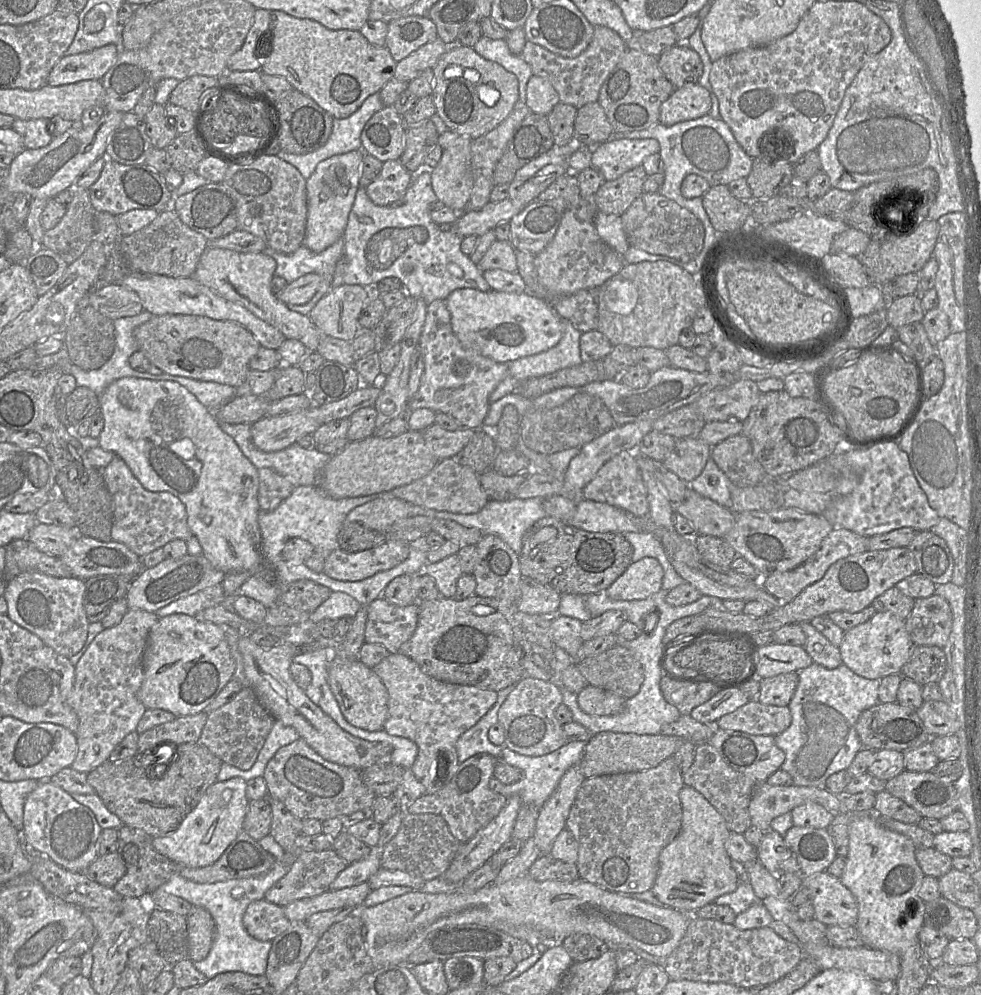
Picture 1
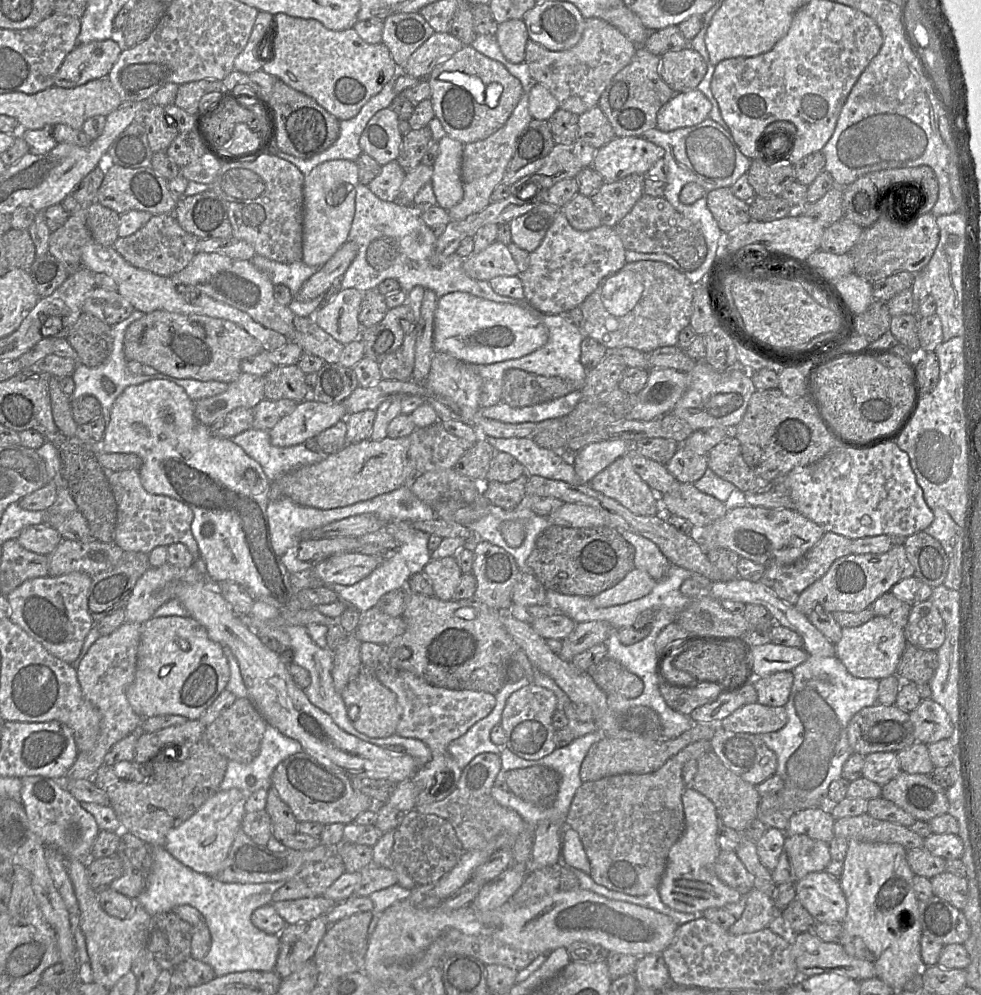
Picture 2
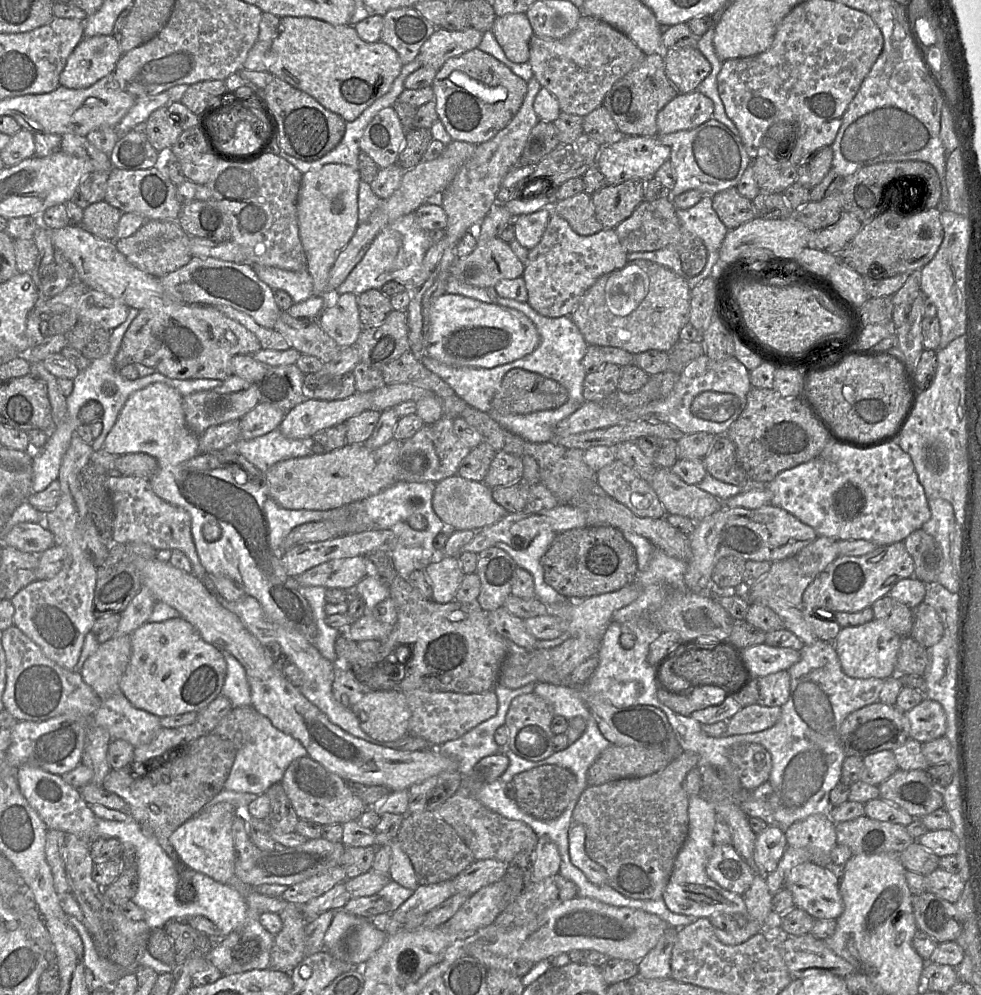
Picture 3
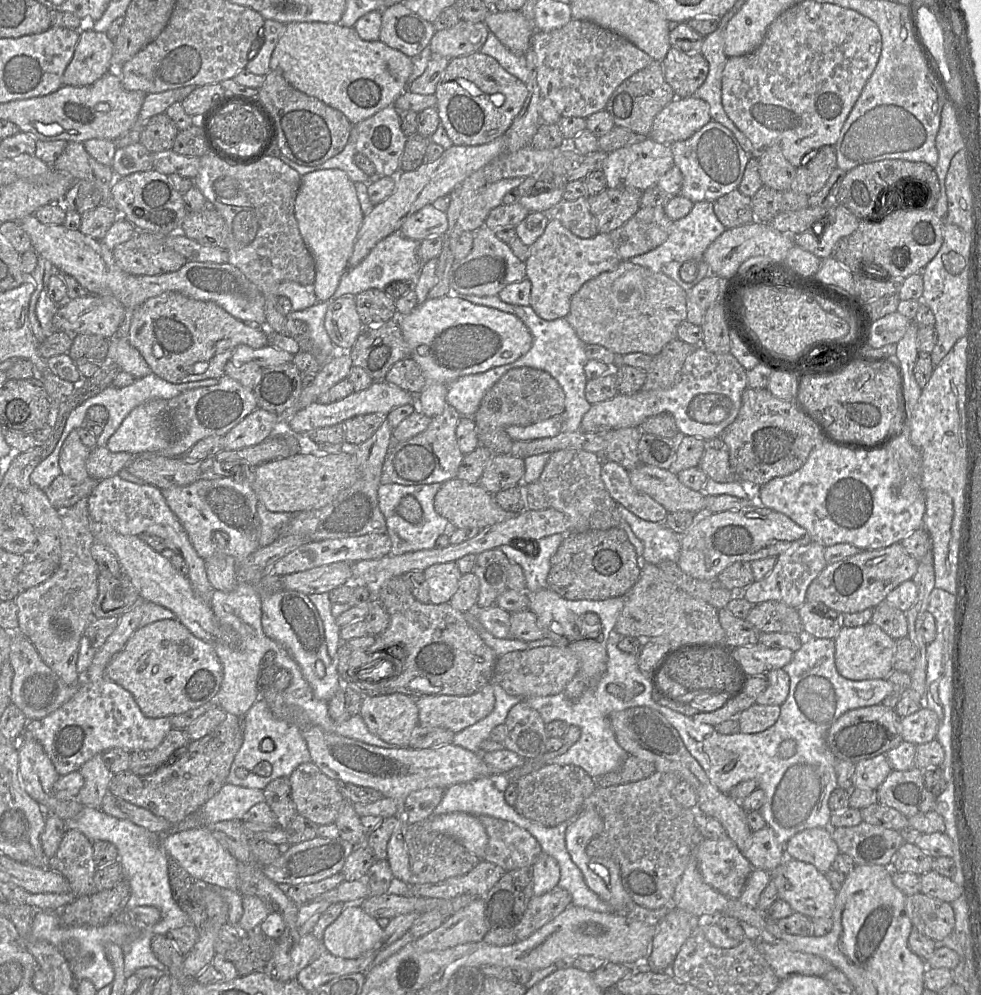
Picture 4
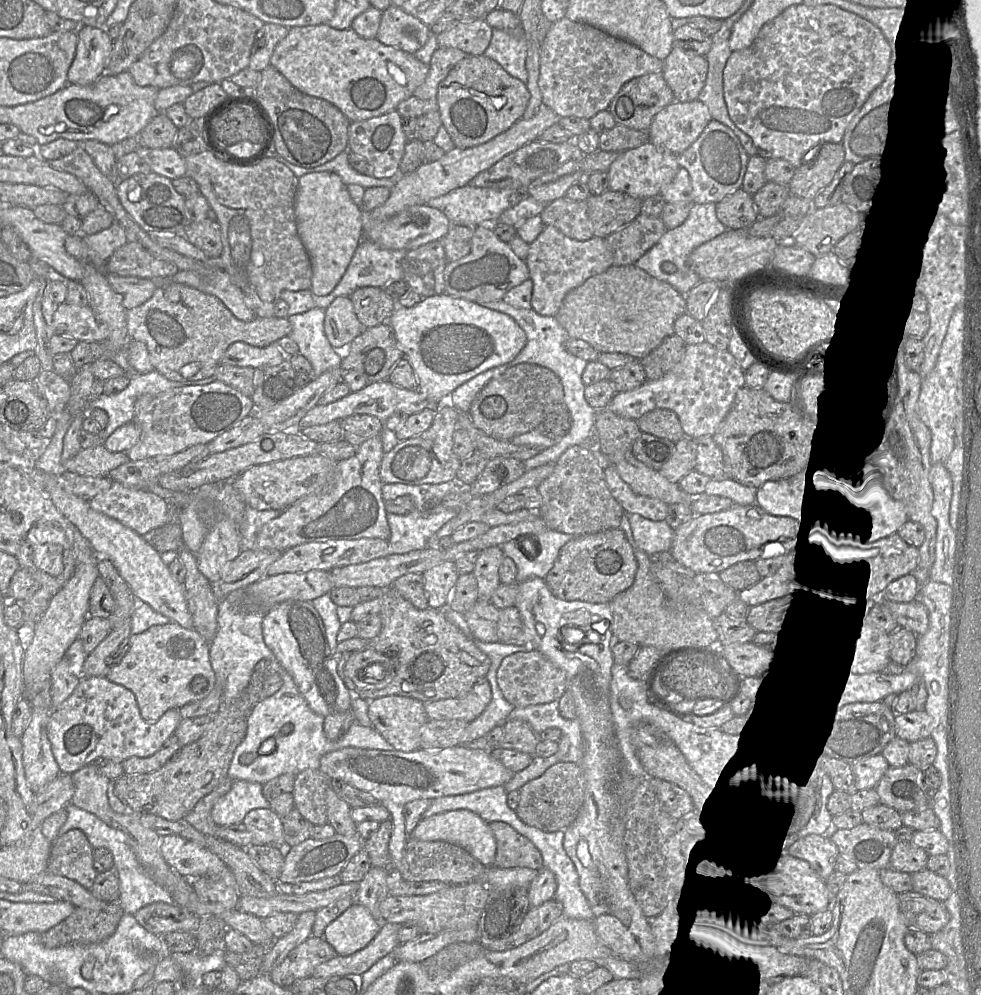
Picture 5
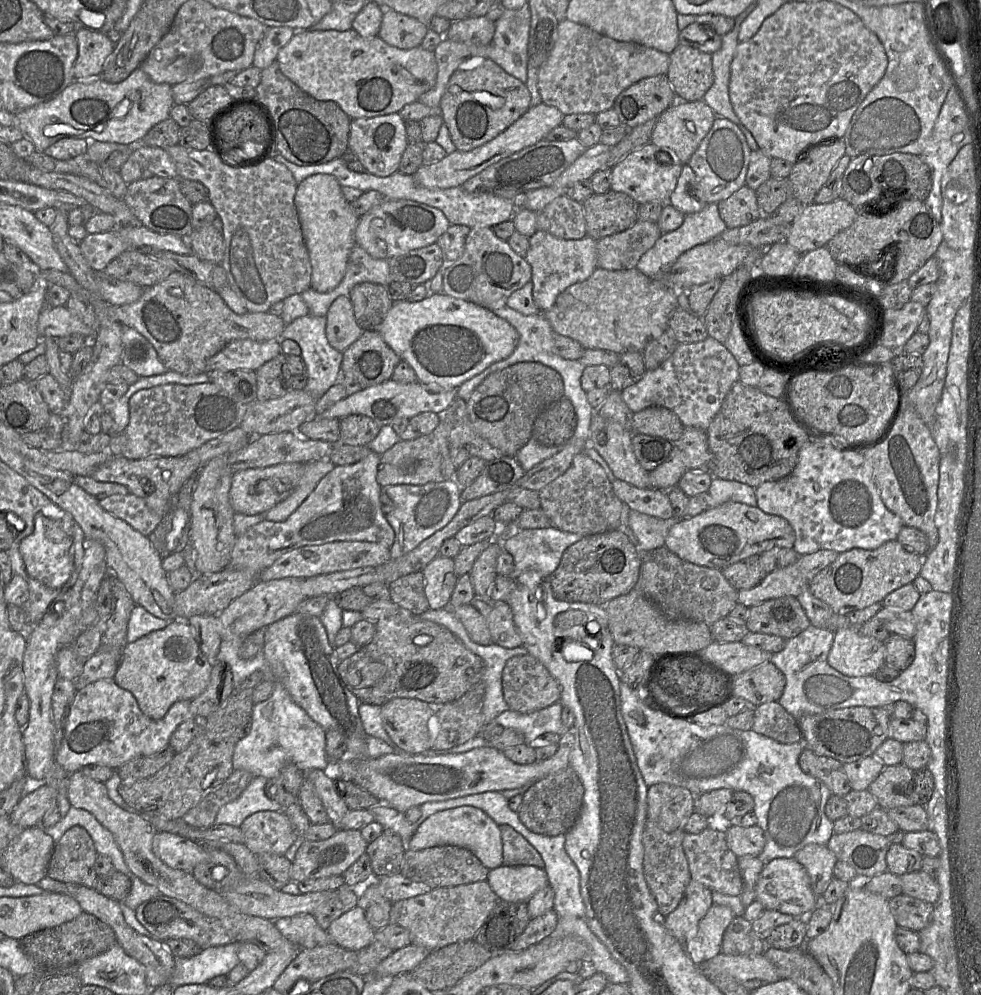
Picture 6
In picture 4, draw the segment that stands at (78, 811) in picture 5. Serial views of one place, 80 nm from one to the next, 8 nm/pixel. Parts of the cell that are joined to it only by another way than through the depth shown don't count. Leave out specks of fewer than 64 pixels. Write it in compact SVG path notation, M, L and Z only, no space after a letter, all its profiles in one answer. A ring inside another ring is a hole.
M83 807L76 817L66 820L65 829L76 829L92 842L102 840L115 845L118 850L117 861L121 865L122 876L128 881L131 889L126 910L136 906L153 906L161 912L160 921L145 928L149 928L154 934L166 935L171 929L191 924L189 916L173 898L167 856L162 847L163 834L152 833L129 819L117 819L105 814L100 809L90 807Z

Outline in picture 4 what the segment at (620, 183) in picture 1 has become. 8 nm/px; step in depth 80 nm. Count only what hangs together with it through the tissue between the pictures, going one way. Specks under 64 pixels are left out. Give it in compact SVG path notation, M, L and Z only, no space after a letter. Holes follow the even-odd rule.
M607 187L587 196L598 231L610 233L628 221L641 207L642 192L634 187Z

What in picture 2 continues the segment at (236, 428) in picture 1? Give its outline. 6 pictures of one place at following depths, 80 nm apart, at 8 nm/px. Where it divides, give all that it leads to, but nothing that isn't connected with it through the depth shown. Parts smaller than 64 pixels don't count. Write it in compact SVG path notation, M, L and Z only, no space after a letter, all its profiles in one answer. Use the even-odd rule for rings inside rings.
M253 427L231 440L261 466L271 482L301 467L318 463L328 456L308 450L304 444L290 447L274 446L270 442L268 431Z

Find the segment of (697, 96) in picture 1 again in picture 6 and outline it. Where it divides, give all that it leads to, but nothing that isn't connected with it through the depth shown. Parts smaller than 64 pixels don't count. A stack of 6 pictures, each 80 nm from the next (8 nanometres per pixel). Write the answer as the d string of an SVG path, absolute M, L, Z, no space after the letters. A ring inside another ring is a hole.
M703 100L676 101L656 118L651 141L657 147L672 149L684 165L698 148L702 139L707 135L716 118L715 112Z

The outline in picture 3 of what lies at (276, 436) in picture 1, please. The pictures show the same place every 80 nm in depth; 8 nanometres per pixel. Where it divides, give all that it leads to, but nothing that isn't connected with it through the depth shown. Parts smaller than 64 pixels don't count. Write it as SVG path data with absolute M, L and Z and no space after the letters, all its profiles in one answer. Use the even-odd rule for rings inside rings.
M356 391L346 399L334 401L321 401L308 397L286 412L278 429L289 439L312 439L316 433L370 410L371 404L372 391Z

